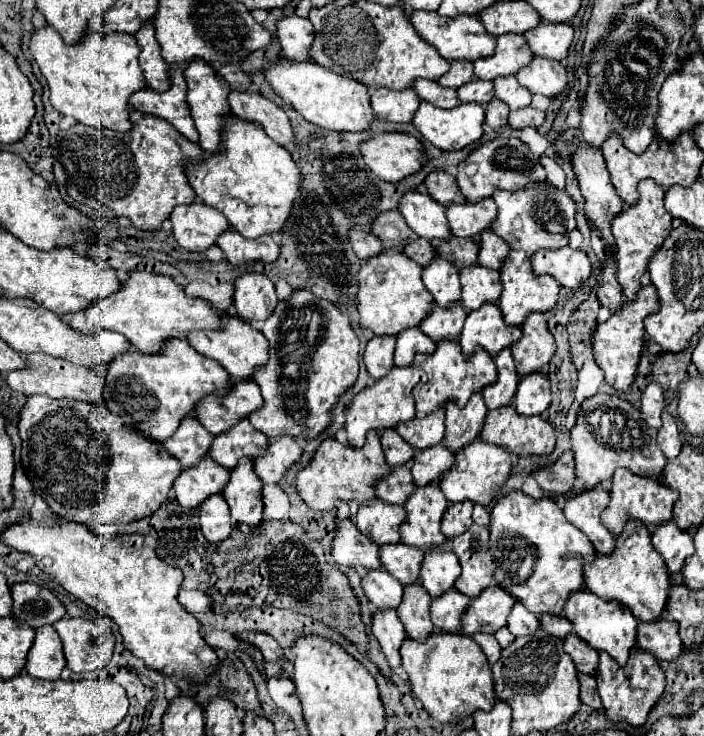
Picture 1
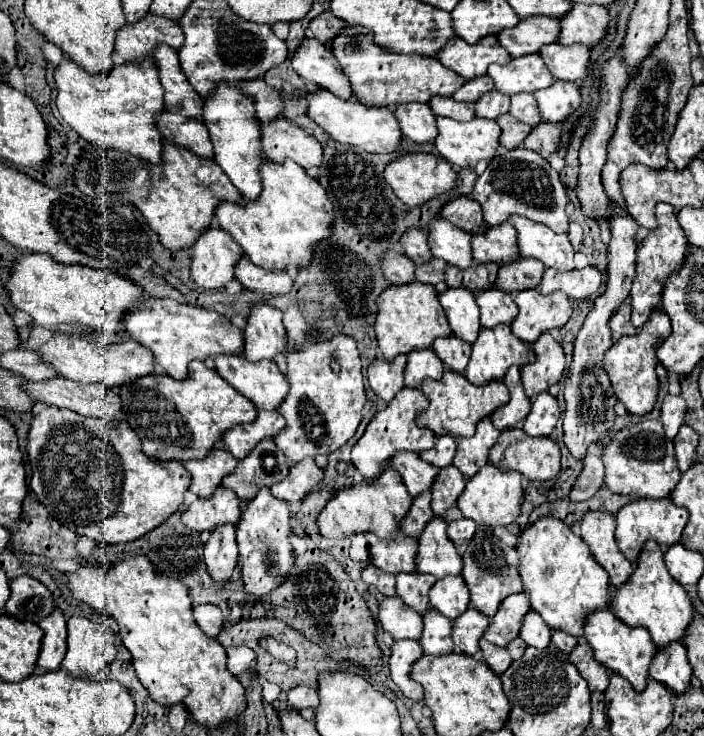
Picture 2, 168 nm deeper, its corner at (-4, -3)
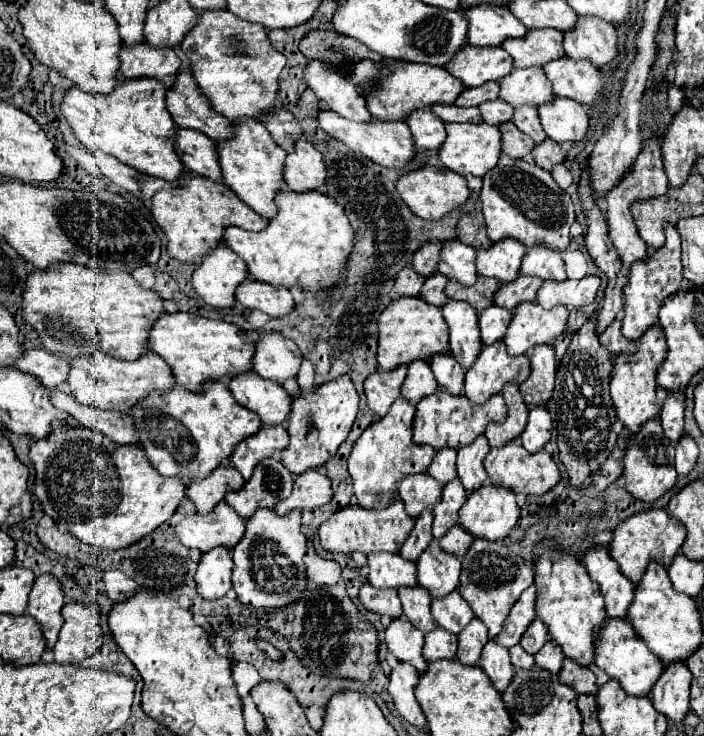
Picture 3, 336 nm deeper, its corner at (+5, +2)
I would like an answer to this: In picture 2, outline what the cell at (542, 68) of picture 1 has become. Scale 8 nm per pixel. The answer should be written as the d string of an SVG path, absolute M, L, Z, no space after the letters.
M554 81L554 85L546 91L536 91L534 97L546 123L564 123L580 107L582 101L576 85L558 81Z

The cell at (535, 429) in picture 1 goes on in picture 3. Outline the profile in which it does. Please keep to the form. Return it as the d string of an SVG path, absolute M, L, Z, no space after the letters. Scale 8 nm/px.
M507 442L501 448L491 448L489 454L485 456L485 470L489 474L489 480L495 486L505 486L521 494L545 494L559 482L559 468L553 462L551 454L545 450L539 450L537 454L529 454L521 444Z

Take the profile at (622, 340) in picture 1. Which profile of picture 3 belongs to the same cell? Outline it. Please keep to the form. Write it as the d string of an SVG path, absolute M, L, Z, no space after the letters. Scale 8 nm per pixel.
M651 326L639 340L637 340L637 352L633 354L617 354L617 358L613 358L613 374L611 374L611 382L609 382L609 390L611 390L611 400L615 404L615 412L617 418L635 434L639 430L639 426L647 420L651 420L653 416L657 416L661 412L661 406L657 404L655 398L655 372L657 366L663 362L667 354L667 344L665 344L665 334L661 330L661 326Z

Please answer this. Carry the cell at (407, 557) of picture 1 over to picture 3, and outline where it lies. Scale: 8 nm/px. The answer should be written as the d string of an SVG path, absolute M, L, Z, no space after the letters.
M403 586L399 590L399 598L403 604L403 616L421 632L429 632L435 628L435 620L429 612L429 590L421 590L421 586Z

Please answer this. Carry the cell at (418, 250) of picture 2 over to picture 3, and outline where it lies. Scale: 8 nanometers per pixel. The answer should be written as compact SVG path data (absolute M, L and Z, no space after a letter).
M425 242L425 246L417 248L417 254L413 254L413 266L415 272L421 276L429 276L433 272L437 272L437 262L439 262L439 250L441 244L439 242Z

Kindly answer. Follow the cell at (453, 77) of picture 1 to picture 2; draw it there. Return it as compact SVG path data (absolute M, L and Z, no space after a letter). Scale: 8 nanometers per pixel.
M484 75L482 79L466 81L464 87L460 87L454 93L454 101L470 101L470 103L476 103L484 93L488 93L492 89L494 89L494 81L488 75Z

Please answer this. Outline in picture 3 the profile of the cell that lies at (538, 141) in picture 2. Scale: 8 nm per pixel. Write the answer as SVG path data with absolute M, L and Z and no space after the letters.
M547 138L545 142L535 144L535 148L531 150L531 156L533 156L533 160L539 166L543 166L545 170L551 170L551 166L555 166L555 164L559 164L559 162L565 160L567 152L557 142L553 142L551 138Z

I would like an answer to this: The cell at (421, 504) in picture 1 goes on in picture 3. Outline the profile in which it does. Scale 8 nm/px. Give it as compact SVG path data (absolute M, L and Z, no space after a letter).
M433 538L429 548L417 558L417 582L431 592L431 596L445 596L459 584L461 562L451 554L445 554L439 540Z

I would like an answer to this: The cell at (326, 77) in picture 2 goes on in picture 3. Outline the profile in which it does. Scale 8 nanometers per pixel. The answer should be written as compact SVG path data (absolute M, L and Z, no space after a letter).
M317 60L307 62L303 68L305 82L315 92L319 100L327 104L329 110L335 110L337 114L353 120L353 122L369 122L371 114L365 108L365 100L357 94L355 84L341 76L335 66L329 66L329 62Z

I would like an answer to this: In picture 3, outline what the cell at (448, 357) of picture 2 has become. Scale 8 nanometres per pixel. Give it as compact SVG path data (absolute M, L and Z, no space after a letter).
M451 352L447 354L435 354L431 360L431 370L439 382L439 386L443 386L445 390L449 390L451 394L461 394L463 392L463 376L465 370L461 370L461 364L453 358Z

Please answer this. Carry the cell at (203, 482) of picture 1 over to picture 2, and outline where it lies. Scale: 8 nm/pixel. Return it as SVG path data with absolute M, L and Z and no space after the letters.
M226 487L214 495L214 499L194 501L186 513L182 513L182 523L192 533L214 531L220 525L238 525L240 523L240 499Z

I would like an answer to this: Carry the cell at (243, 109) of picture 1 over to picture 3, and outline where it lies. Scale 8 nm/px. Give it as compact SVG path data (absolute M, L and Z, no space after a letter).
M305 138L295 142L295 150L287 154L283 166L285 188L293 192L317 190L325 184L325 162L321 152Z

